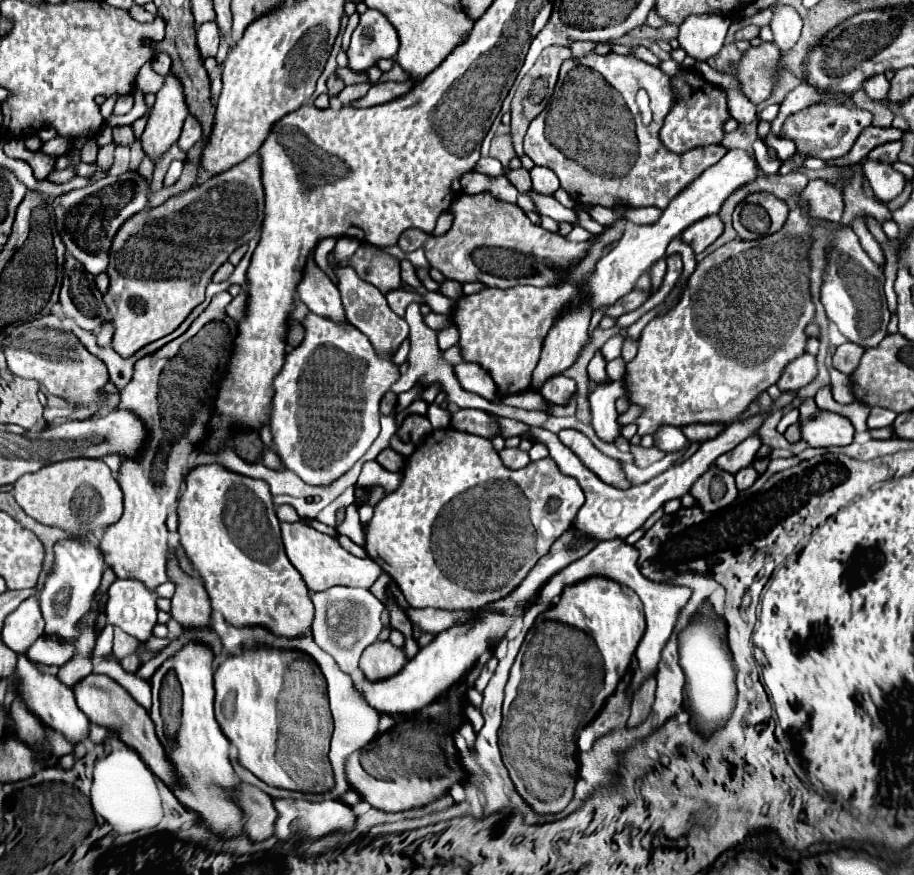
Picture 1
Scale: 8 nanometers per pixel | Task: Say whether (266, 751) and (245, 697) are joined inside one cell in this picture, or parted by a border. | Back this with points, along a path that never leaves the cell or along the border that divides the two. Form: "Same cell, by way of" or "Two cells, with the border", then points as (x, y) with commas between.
Same cell, by way of (259, 724)

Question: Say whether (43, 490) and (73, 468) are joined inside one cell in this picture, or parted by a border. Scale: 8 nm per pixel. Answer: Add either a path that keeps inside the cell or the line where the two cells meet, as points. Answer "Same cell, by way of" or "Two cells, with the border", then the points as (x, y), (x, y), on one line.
Same cell, by way of (64, 485)

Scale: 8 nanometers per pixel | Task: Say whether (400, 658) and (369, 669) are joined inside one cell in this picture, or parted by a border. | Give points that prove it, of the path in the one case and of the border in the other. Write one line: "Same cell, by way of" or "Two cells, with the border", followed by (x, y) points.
Same cell, by way of (386, 672)

